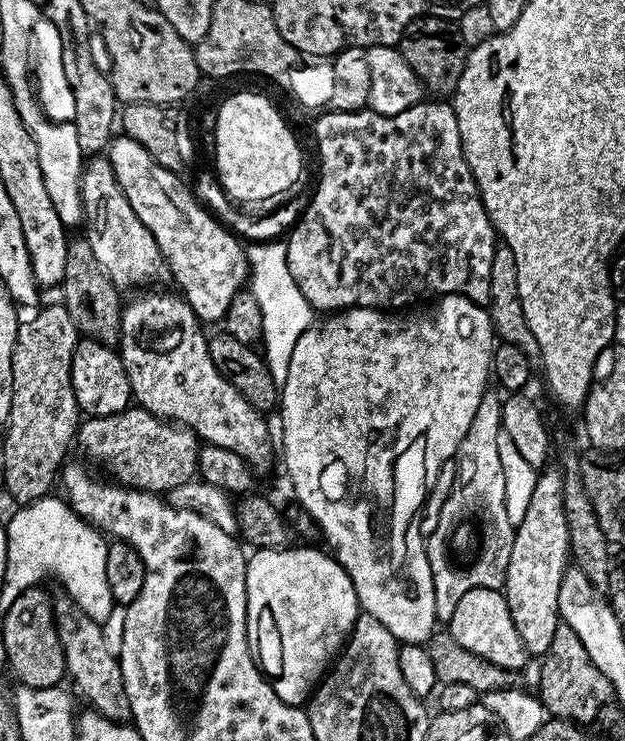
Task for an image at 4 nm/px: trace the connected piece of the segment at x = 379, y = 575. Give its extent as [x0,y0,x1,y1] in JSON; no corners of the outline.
[278,294,494,645]

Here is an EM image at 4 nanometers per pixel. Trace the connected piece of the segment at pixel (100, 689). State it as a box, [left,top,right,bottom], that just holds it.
[53,593,132,723]

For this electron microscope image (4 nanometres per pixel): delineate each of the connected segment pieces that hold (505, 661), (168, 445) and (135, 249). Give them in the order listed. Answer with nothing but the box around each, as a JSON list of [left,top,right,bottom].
[[446,588,529,670],[74,406,201,494],[81,158,169,290]]

